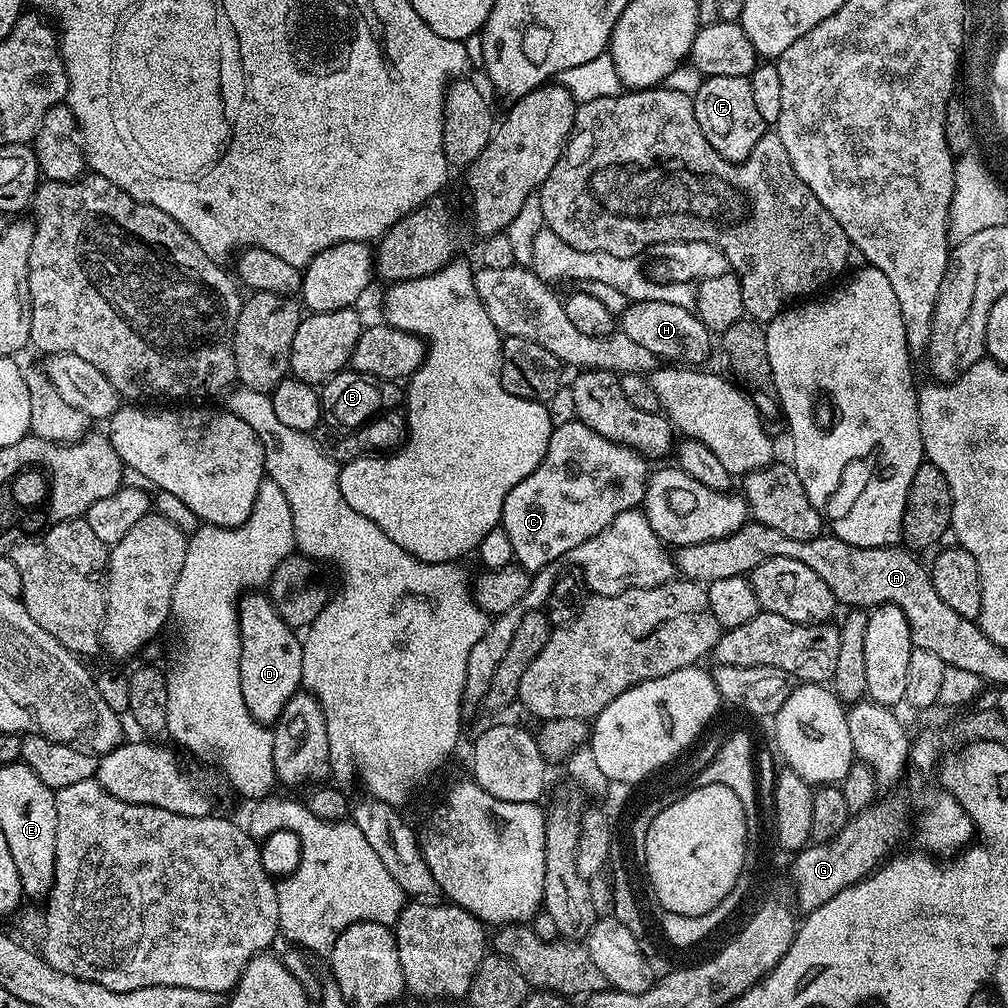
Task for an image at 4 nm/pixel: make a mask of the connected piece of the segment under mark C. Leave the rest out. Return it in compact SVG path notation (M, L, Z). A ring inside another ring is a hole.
M573 419L553 427L542 462L529 476L522 478L522 482L518 482L510 494L506 494L500 515L502 527L510 538L515 563L530 574L535 574L542 568L555 565L559 556L583 549L584 543L606 530L606 526L610 526L618 514L631 508L640 508L650 475L648 464L649 461L633 448L610 442L610 438L602 438L602 434L594 434L594 430L590 430L590 426L581 420Z

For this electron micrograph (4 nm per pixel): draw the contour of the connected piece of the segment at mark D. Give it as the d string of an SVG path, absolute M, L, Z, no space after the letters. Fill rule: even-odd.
M252 590L241 596L240 623L240 685L242 702L256 721L265 726L275 725L286 702L302 688L301 637L278 614L271 599L263 591Z

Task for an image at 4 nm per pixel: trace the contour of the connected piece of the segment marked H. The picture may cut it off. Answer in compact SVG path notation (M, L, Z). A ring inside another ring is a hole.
M638 300L629 303L625 312L619 317L619 327L634 342L650 350L660 362L679 362L684 366L700 366L707 358L708 351L713 351L714 336L708 327L700 321L691 308L674 306L674 302L646 302Z

